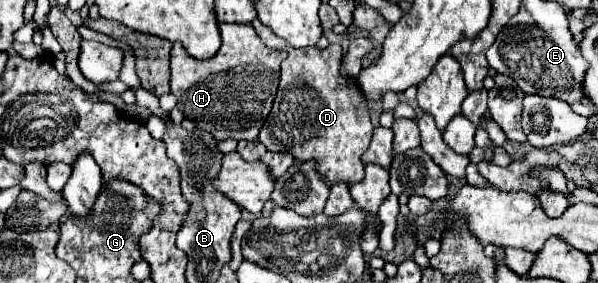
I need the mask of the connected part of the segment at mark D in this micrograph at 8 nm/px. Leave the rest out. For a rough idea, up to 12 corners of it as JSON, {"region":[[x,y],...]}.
{"region":[[341,45],[283,47],[261,143],[357,183],[369,105],[341,73]]}

